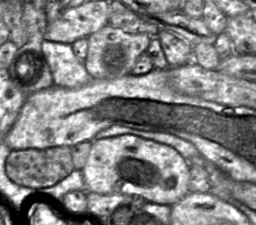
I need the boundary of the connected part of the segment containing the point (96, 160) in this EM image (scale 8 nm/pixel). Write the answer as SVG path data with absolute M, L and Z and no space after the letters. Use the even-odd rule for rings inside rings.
M134 135L91 142L87 161L81 169L87 192L139 196L148 202L168 206L174 205L190 193L190 164L174 148Z

